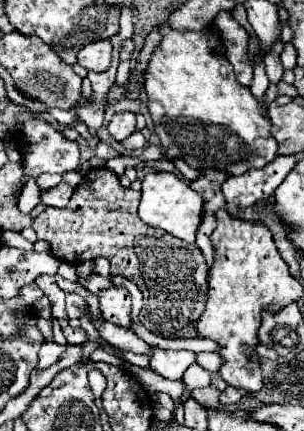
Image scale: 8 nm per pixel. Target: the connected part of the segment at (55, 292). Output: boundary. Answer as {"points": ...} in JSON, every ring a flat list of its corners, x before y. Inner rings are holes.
{"points":[[37,276,37,286,43,290,43,294,49,298,51,306,53,306,53,318,57,320,67,320,67,312,65,312,65,292,57,286,55,276]]}

